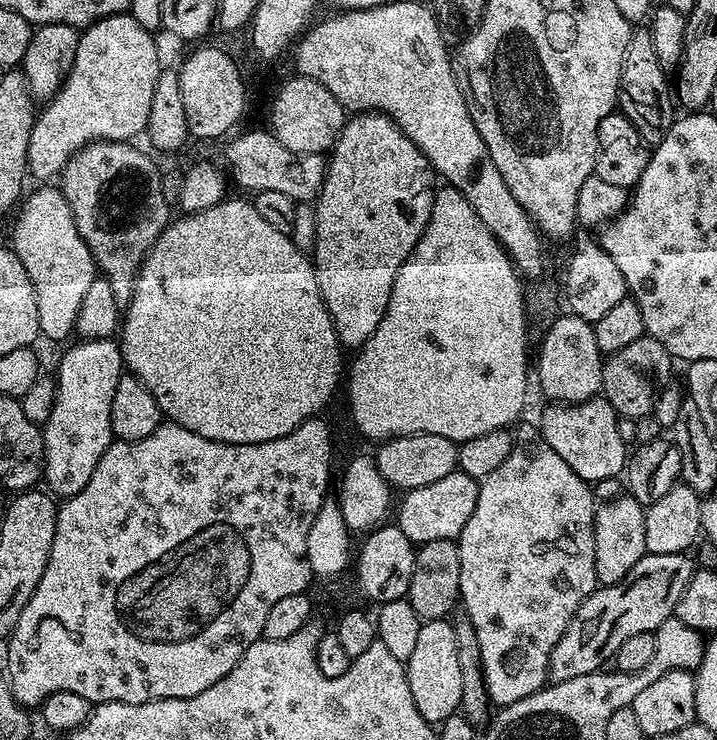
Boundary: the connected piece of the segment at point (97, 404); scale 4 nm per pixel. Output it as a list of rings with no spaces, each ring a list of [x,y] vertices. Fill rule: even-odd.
[[[115,339],[86,340],[76,345],[60,360],[60,369],[54,372],[56,401],[50,410],[50,418],[42,426],[44,433],[43,483],[49,493],[60,498],[78,494],[98,458],[106,454],[113,442],[110,426],[110,406],[114,402],[114,390],[126,365],[120,354],[120,345]],[[57,492],[57,493],[56,493]],[[60,495],[60,496],[59,496]]]

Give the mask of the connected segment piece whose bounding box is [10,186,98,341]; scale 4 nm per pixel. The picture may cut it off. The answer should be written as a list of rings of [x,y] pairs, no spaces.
[[[48,186],[27,193],[28,201],[26,196],[10,244],[22,266],[26,266],[26,274],[30,274],[38,298],[38,322],[43,339],[64,340],[73,335],[82,298],[86,298],[90,282],[98,279],[98,269],[92,251],[86,246],[82,234],[78,234],[78,226],[63,191],[59,187],[44,187]]]

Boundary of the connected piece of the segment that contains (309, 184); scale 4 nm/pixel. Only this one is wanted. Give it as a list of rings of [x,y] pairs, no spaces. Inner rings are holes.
[[[252,130],[234,139],[224,152],[228,174],[244,188],[259,193],[282,192],[295,202],[310,202],[324,182],[325,157],[321,153],[298,155],[284,146],[270,130]]]

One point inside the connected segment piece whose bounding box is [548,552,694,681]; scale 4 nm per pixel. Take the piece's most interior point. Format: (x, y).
(650, 594)

